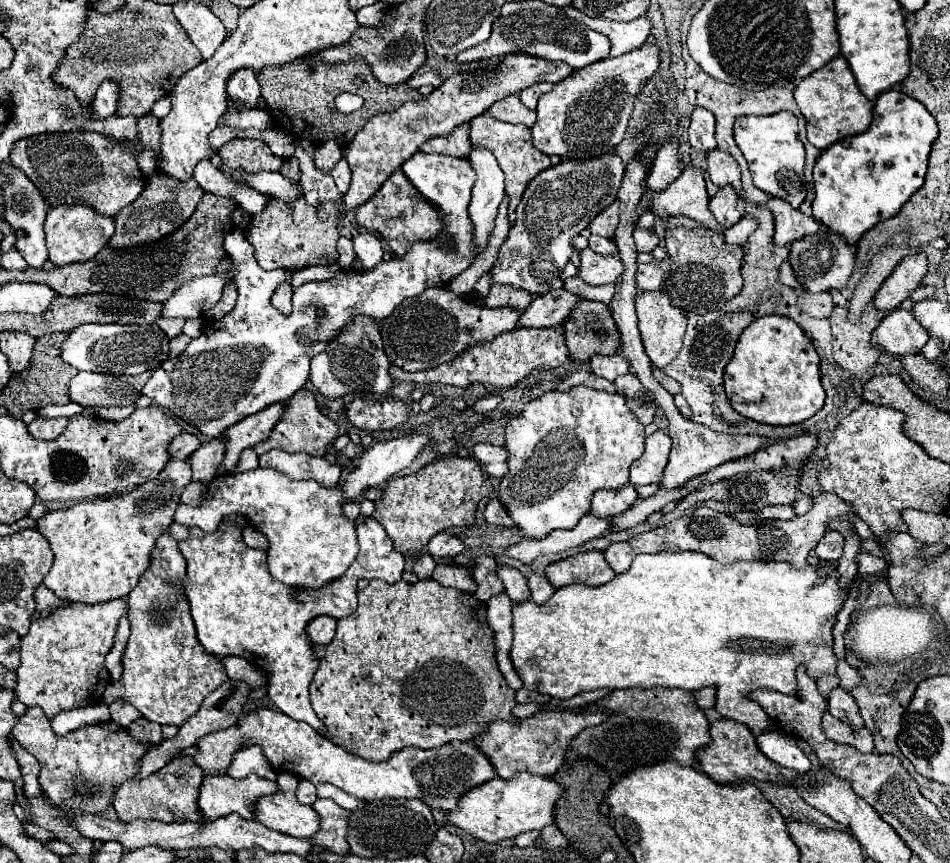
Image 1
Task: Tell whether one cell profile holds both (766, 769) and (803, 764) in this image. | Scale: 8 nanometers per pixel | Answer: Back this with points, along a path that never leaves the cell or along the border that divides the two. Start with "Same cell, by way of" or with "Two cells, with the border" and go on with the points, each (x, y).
Two cells, with the border (756, 737), (757, 744), (759, 745), (761, 752), (764, 752), (771, 760), (774, 760), (779, 766), (782, 766), (786, 769), (797, 771), (802, 775)

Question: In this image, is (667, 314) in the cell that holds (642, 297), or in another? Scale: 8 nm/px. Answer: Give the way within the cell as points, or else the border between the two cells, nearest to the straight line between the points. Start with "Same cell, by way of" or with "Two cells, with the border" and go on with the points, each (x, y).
Same cell, by way of (651, 311)

